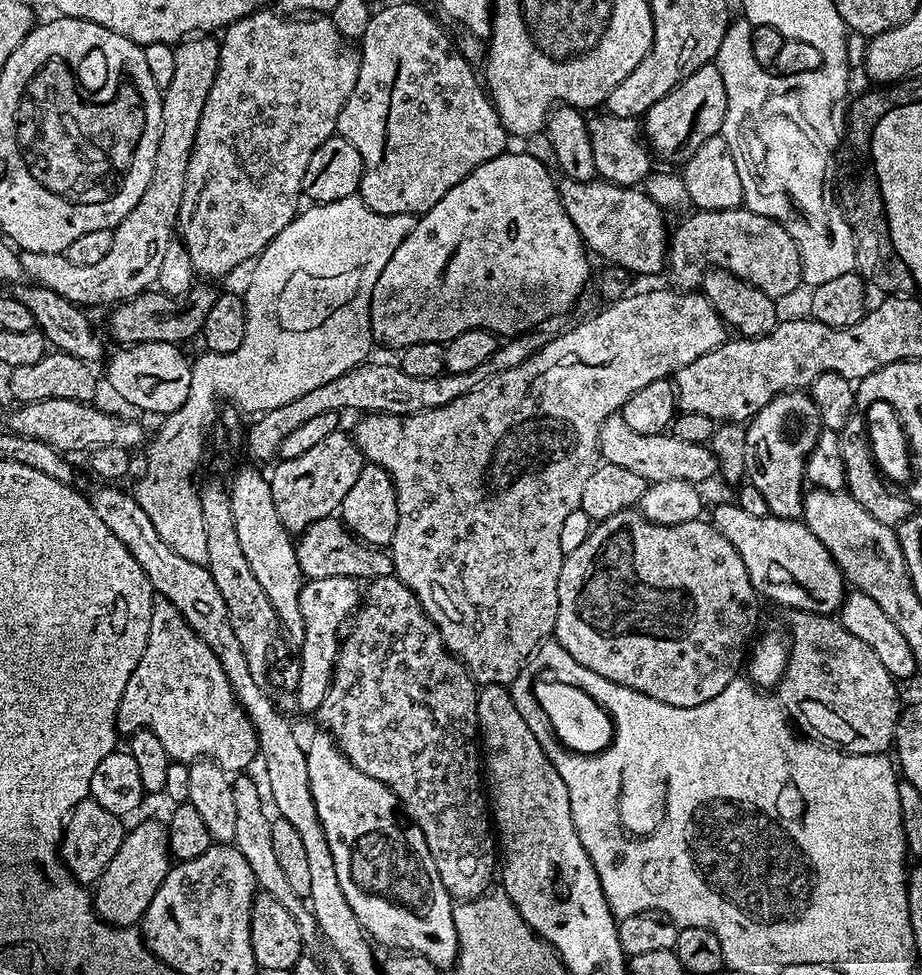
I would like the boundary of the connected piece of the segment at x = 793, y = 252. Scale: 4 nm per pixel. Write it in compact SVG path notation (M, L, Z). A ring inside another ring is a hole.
M746 207L731 208L730 210L693 211L689 220L684 220L677 226L676 232L671 233L666 261L666 276L669 276L671 287L677 290L696 290L701 287L704 273L712 268L727 268L747 284L752 284L762 290L769 298L777 298L794 290L803 281L803 258L799 246L777 220L771 220L762 214L756 214Z

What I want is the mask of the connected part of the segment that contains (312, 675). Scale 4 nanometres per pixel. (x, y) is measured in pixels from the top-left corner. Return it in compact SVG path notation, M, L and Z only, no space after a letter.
M351 576L305 579L300 601L302 622L306 624L306 632L302 646L298 649L300 684L296 687L294 700L300 703L302 711L316 714L322 706L322 698L326 698L326 690L332 684L332 671L336 669L336 656L340 652L342 629L362 603L362 588Z

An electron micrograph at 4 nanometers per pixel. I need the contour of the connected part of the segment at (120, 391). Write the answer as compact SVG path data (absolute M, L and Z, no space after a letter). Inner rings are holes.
M146 342L121 347L107 361L108 384L128 404L141 408L144 412L167 414L178 410L190 394L192 365L189 357L180 353L181 349L166 342Z

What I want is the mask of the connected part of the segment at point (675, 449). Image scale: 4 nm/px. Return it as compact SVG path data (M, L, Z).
M617 414L606 418L606 422L600 431L600 455L603 463L622 466L626 470L631 470L633 474L639 474L643 480L649 484L663 482L667 479L684 479L695 486L702 485L703 480L708 480L718 472L718 461L716 455L712 453L711 447L707 443L695 444L692 440L679 440L673 434L634 434L630 426L626 426L626 418L622 414Z

